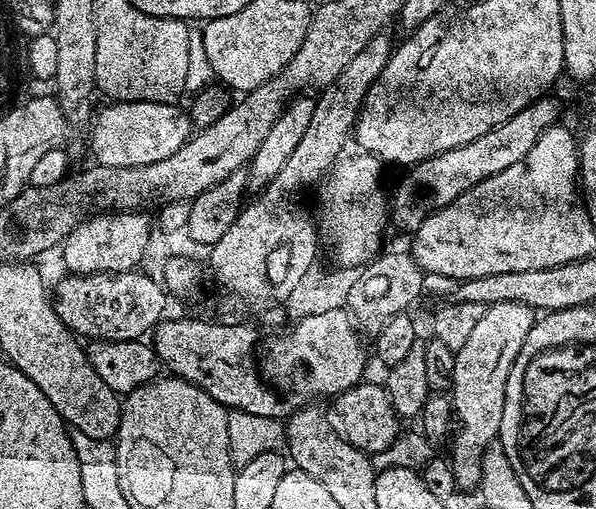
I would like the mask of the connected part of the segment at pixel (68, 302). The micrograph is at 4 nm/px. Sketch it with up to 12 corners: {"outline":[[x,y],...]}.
{"outline":[[141,269],[64,276],[53,311],[85,341],[148,336],[164,286]]}

